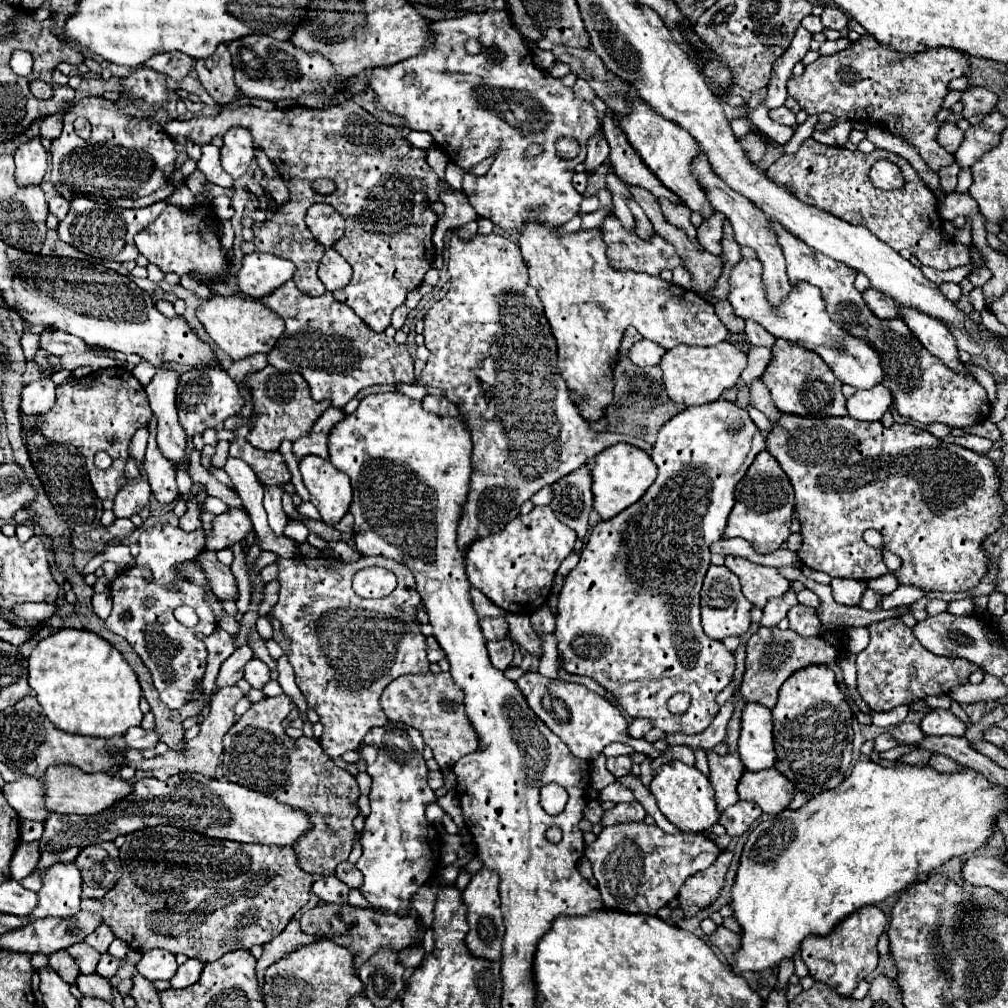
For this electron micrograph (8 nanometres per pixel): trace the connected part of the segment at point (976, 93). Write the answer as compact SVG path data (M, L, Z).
M967 87L961 95L963 103L963 117L969 119L971 115L987 115L997 105L997 95L985 87Z

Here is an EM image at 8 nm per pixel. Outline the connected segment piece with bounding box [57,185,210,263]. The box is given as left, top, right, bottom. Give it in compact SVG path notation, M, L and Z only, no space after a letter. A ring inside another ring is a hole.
M181 185L175 189L171 201L159 201L155 205L143 207L143 209L121 209L121 207L113 207L107 203L95 203L87 197L79 197L71 201L71 209L67 213L67 217L59 223L59 239L73 245L75 249L79 249L85 255L91 257L101 257L101 259L111 259L111 261L135 261L139 251L133 243L133 237L145 229L151 221L155 221L155 217L159 217L159 213L167 207L167 205L175 205L175 207L183 207L183 209L191 209L201 205L210 205L210 202L204 197L203 194L197 196L189 191L187 185ZM196 197L196 201L195 201ZM193 201L194 205L193 205Z

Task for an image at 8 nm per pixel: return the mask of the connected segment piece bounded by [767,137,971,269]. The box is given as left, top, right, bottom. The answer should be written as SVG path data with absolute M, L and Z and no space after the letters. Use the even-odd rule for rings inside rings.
M805 139L797 153L781 155L769 169L767 177L777 185L783 185L793 191L807 205L815 205L819 209L827 209L831 215L869 229L877 239L887 243L891 249L909 249L913 257L921 261L921 265L929 265L935 269L955 269L959 265L969 265L969 247L959 243L947 243L941 235L941 217L937 213L939 201L935 193L925 187L915 173L915 169L899 155L889 153L885 149L875 149L869 155L859 151L849 151L845 147L831 147L817 143L815 139ZM887 159L899 165L905 185L895 191L881 191L873 187L869 179L869 169L875 161Z

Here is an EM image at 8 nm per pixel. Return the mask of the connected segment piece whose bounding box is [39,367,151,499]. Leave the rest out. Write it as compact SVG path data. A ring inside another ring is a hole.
M123 367L99 369L81 379L69 379L57 387L57 403L53 405L47 417L39 417L39 431L49 441L75 445L87 461L87 473L95 493L103 499L115 499L115 493L123 487L125 481L125 461L127 449L133 433L139 427L147 427L151 419L151 407L147 405L143 385ZM107 437L115 437L115 443L107 443ZM97 451L107 451L113 459L113 465L107 471L95 467L93 457Z

